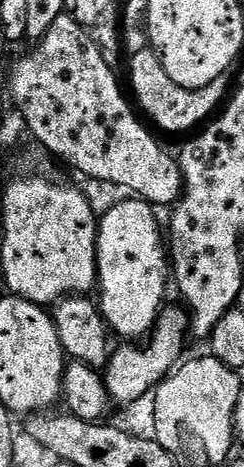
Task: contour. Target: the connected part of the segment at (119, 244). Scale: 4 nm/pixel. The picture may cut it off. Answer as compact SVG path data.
M127 197L124 203L111 207L102 212L97 223L95 236L95 256L99 266L97 280L98 306L101 308L107 326L112 332L124 335L124 340L138 341L137 339L150 336L155 320L164 306L163 294L169 287L169 251L165 246L165 235L159 232L159 219L156 208L152 204L144 203L138 197Z

